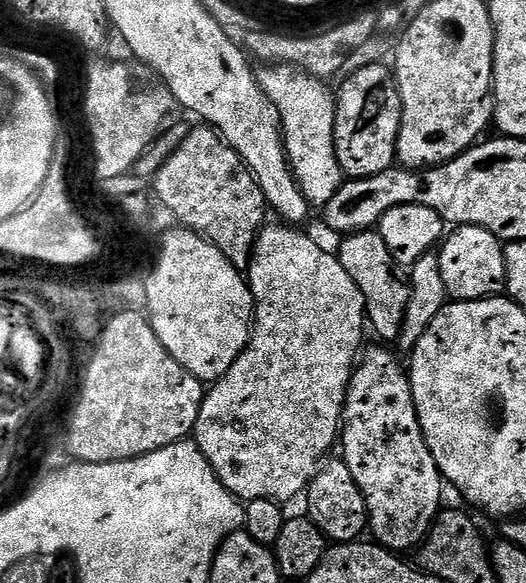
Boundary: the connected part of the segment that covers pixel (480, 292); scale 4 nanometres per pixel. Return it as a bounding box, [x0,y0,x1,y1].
[439,226,506,300]

